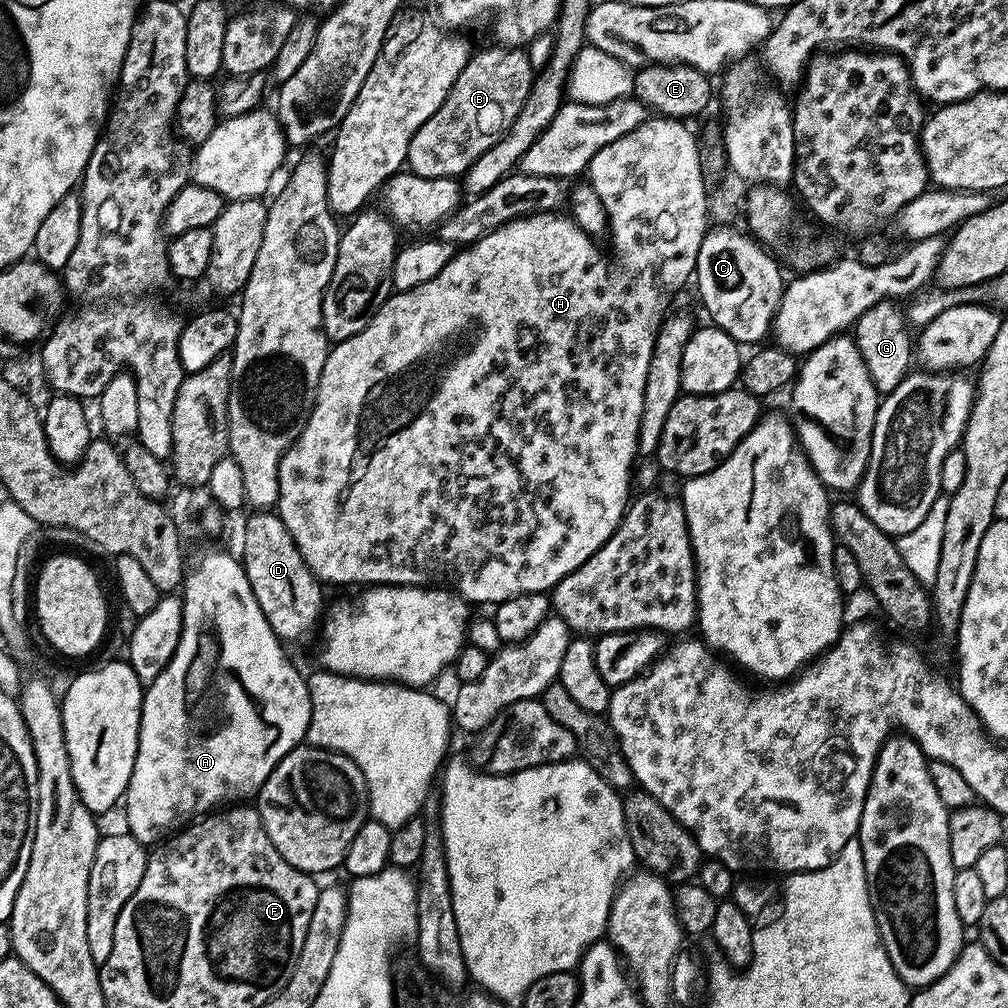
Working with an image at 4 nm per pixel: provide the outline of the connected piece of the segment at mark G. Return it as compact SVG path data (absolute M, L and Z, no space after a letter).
M890 300L878 302L866 310L854 325L854 339L862 354L862 362L866 362L866 370L880 394L887 394L898 387L914 364L914 336L911 336L913 333L905 313L898 305Z

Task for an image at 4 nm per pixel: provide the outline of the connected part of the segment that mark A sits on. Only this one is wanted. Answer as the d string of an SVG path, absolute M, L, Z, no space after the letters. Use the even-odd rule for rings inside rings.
M204 552L196 565L187 569L182 585L182 599L184 613L182 614L181 638L174 650L169 664L152 684L144 689L144 701L140 711L140 733L138 734L138 754L134 758L134 774L130 774L128 790L124 793L122 809L128 819L127 831L139 844L156 846L165 838L173 835L177 830L185 827L189 822L219 809L221 806L232 806L237 802L248 800L259 793L261 786L270 778L270 774L278 766L282 757L297 747L307 737L312 707L308 693L308 681L294 665L288 661L284 653L285 645L274 634L270 622L266 622L266 614L262 614L262 606L258 606L258 598L254 598L254 590L250 590L248 576L244 572L243 563L236 560L228 552Z

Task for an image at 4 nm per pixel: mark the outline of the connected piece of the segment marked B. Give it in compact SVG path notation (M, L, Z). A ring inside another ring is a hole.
M491 47L469 59L442 106L412 135L406 164L416 176L463 177L468 167L497 144L518 118L533 84L533 57L519 48Z

